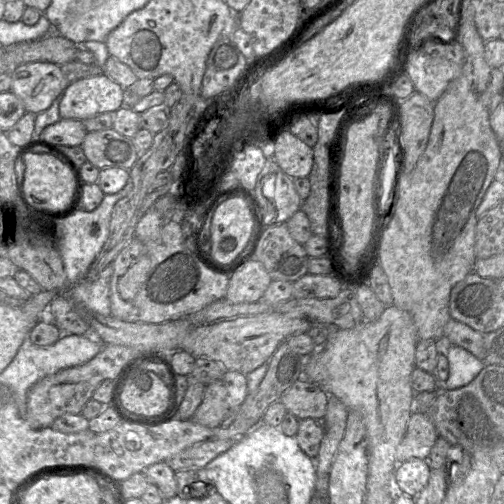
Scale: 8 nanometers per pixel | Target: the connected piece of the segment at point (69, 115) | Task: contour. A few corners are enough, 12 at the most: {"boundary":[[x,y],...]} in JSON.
{"boundary":[[106,74],[70,83],[61,119],[116,112],[127,91]]}

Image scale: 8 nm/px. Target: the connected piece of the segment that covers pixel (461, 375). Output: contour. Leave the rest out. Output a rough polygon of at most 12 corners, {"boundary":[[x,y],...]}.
{"boundary":[[462,347],[446,355],[449,377],[439,389],[468,385],[486,366]]}

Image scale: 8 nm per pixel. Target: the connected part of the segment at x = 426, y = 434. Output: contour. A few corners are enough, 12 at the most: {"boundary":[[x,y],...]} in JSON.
{"boundary":[[426,413],[411,414],[397,463],[427,460],[438,438]]}

